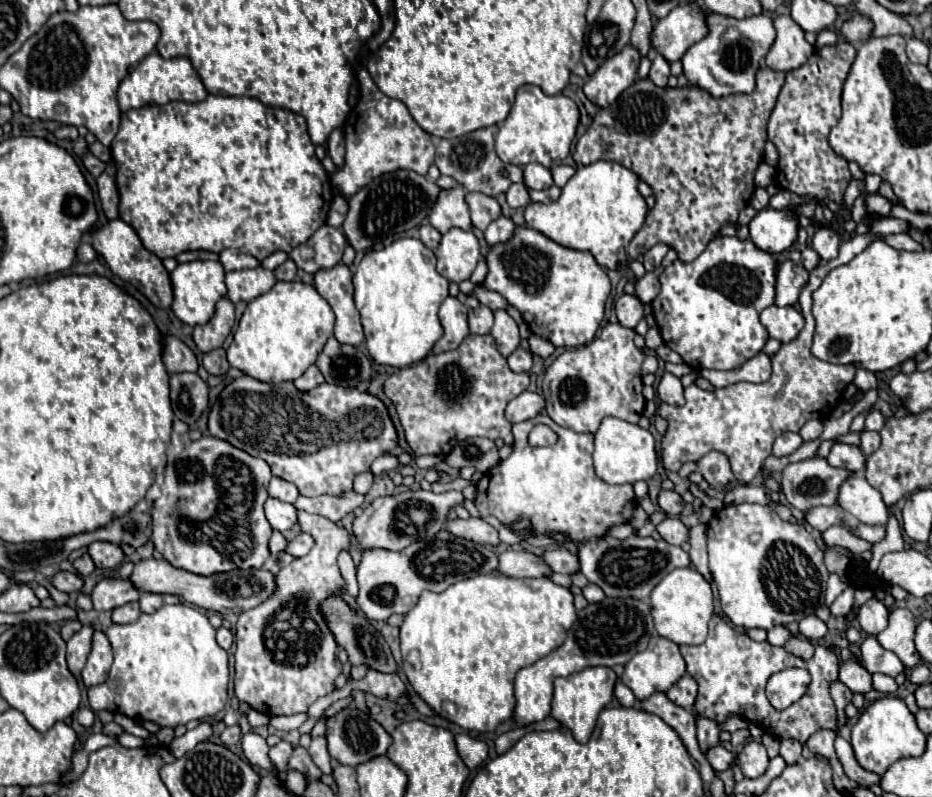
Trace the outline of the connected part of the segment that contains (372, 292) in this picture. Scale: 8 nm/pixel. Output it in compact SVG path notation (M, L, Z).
M395 236L391 246L369 250L363 256L361 264L357 266L353 284L355 284L355 306L361 314L361 324L367 336L365 344L375 364L405 368L423 360L431 352L433 344L443 334L443 328L437 318L437 310L439 304L449 296L447 292L449 282L435 270L435 254L420 239Z

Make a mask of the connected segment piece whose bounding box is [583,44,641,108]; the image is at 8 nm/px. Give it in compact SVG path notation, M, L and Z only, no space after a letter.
M627 44L619 54L609 58L601 68L585 82L585 96L599 108L607 108L613 104L619 94L635 82L639 68L639 52Z

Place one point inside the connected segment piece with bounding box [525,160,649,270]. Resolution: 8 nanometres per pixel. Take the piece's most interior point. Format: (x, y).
(600, 209)

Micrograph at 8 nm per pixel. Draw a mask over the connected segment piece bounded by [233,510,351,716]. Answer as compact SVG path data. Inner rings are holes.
M297 510L297 520L301 532L313 536L315 540L313 548L309 550L307 556L293 560L289 566L277 572L277 590L267 602L241 612L237 620L237 652L235 652L235 680L233 680L235 696L239 702L245 702L253 710L263 712L267 716L307 712L317 698L335 690L333 680L341 674L341 662L337 660L339 646L335 644L323 616L319 614L319 604L331 592L341 590L341 586L345 584L341 574L335 574L335 562L341 550L351 548L351 536L343 526L337 526L317 514L307 514L303 510ZM289 644L295 644L295 648L291 650Z

